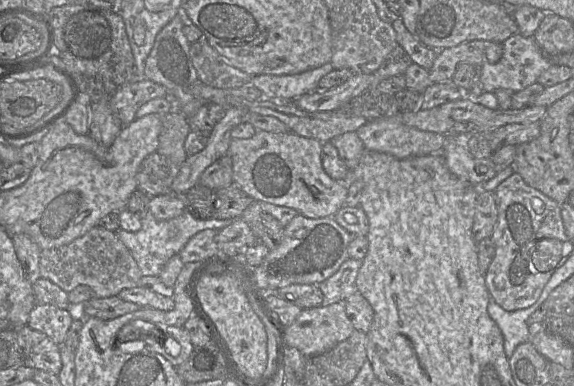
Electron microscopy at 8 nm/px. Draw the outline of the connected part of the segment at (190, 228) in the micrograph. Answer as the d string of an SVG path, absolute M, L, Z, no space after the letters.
M185 209L179 216L170 220L157 220L150 212L141 217L141 220L140 230L128 232L119 229L116 231L116 235L132 254L143 277L159 276L166 262L172 256L179 255L187 242L198 232L206 229L219 231L230 225L234 219L199 219Z

